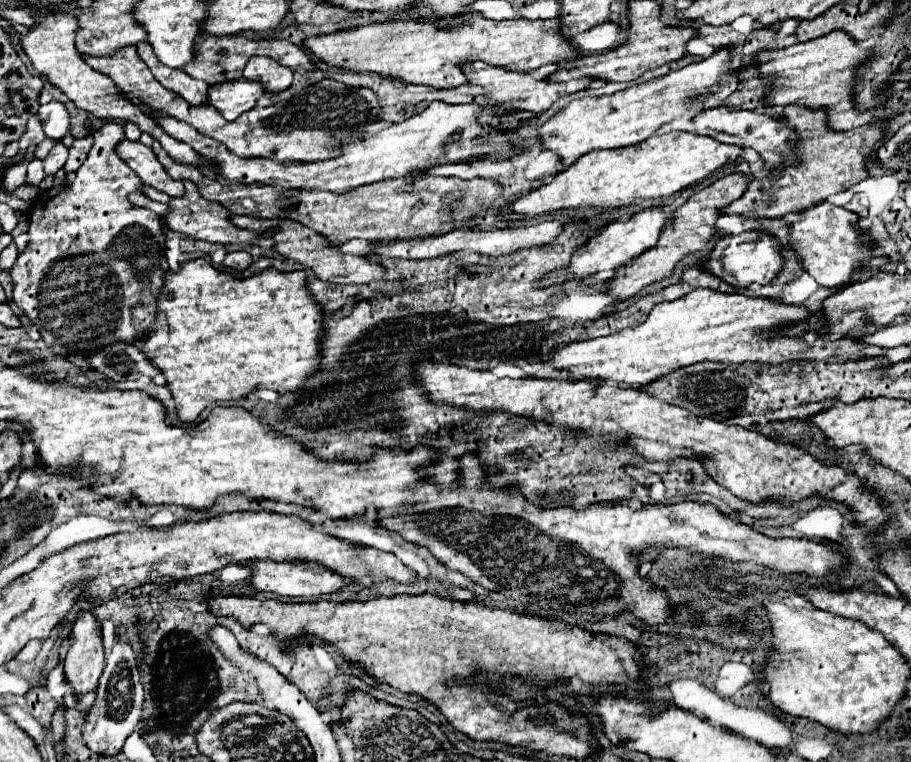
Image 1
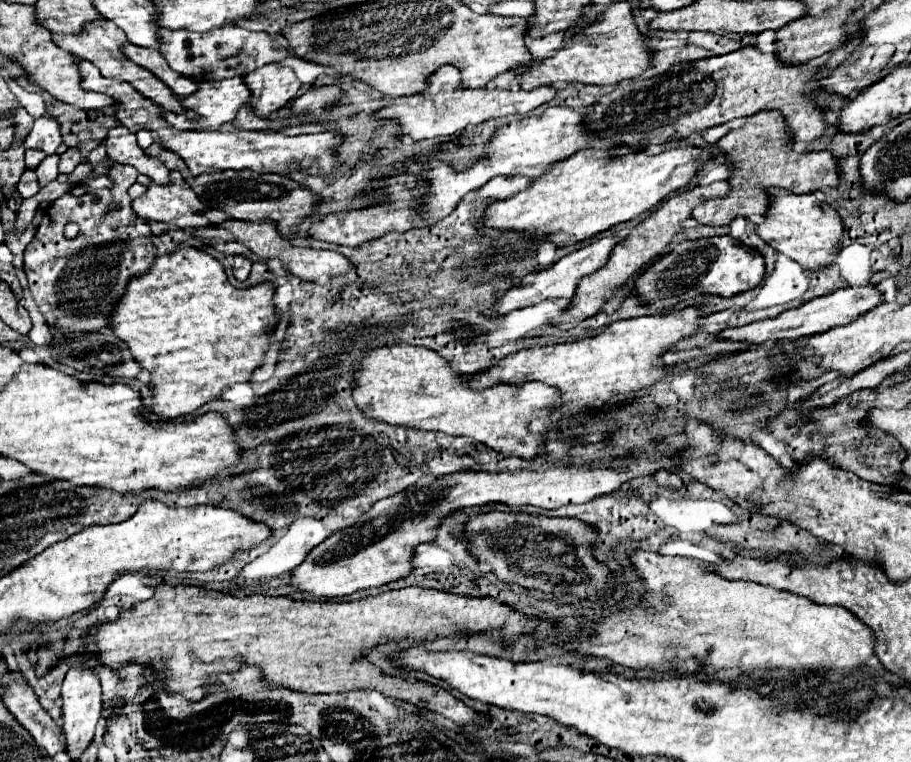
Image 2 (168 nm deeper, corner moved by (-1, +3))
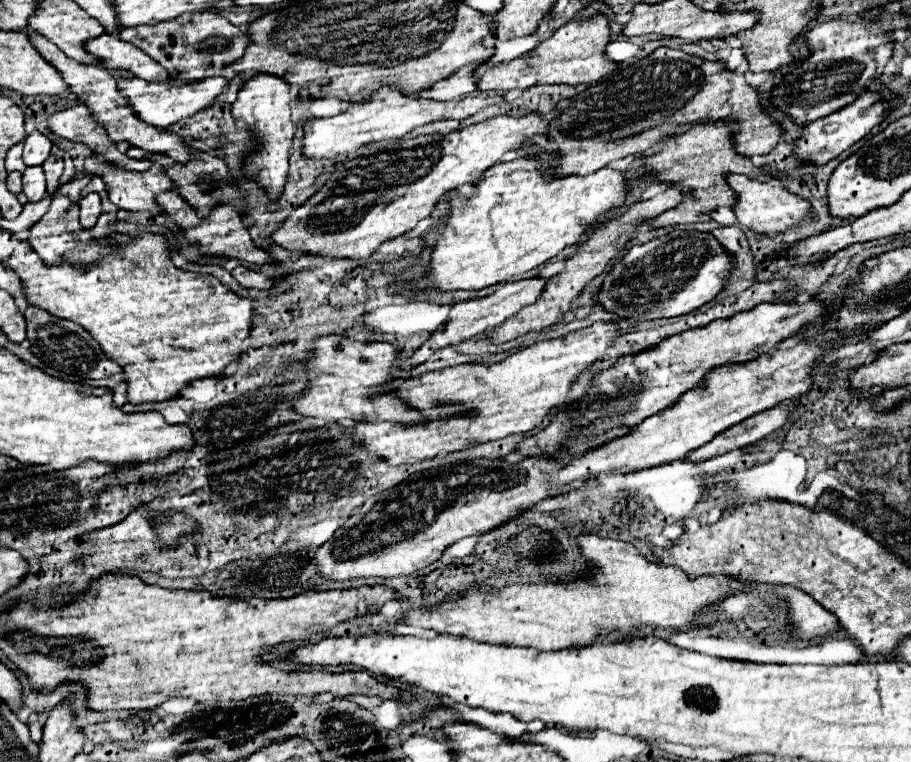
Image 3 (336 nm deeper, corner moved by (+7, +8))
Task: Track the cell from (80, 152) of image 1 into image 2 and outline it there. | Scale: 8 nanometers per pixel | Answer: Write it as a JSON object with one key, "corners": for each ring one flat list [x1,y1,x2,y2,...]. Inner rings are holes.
{"corners":[[67,149,63,155,61,155,61,161,59,161,59,173,73,173,73,169,81,163,81,153,79,149]]}

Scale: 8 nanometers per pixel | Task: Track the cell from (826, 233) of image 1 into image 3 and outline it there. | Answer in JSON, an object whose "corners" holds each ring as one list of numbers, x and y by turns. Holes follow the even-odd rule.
{"corners":[[727,174,727,184,737,192,737,206,733,208,733,212,739,218,739,224,749,228,751,232,757,234,765,234,765,236,777,236,789,228,799,226,801,222,813,218,813,208,809,204,809,200,791,194,789,190,785,190,779,184,771,184,771,182,757,182,753,178,741,176,741,174]]}

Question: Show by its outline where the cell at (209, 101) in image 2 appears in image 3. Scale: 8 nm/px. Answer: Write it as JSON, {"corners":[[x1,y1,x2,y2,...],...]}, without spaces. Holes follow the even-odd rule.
{"corners":[[213,76,213,78,205,78,205,80,197,80,197,82,183,82,183,80,169,80,165,84,159,82,145,82,141,78,133,78,133,80,123,80,119,78,117,86,121,88,123,96,129,100,129,104,133,106,135,114,141,116,143,122,157,126,157,128,169,128,171,124,195,116,197,112,205,110,207,106,211,106,215,102,215,98,227,88,227,78,223,76]]}

